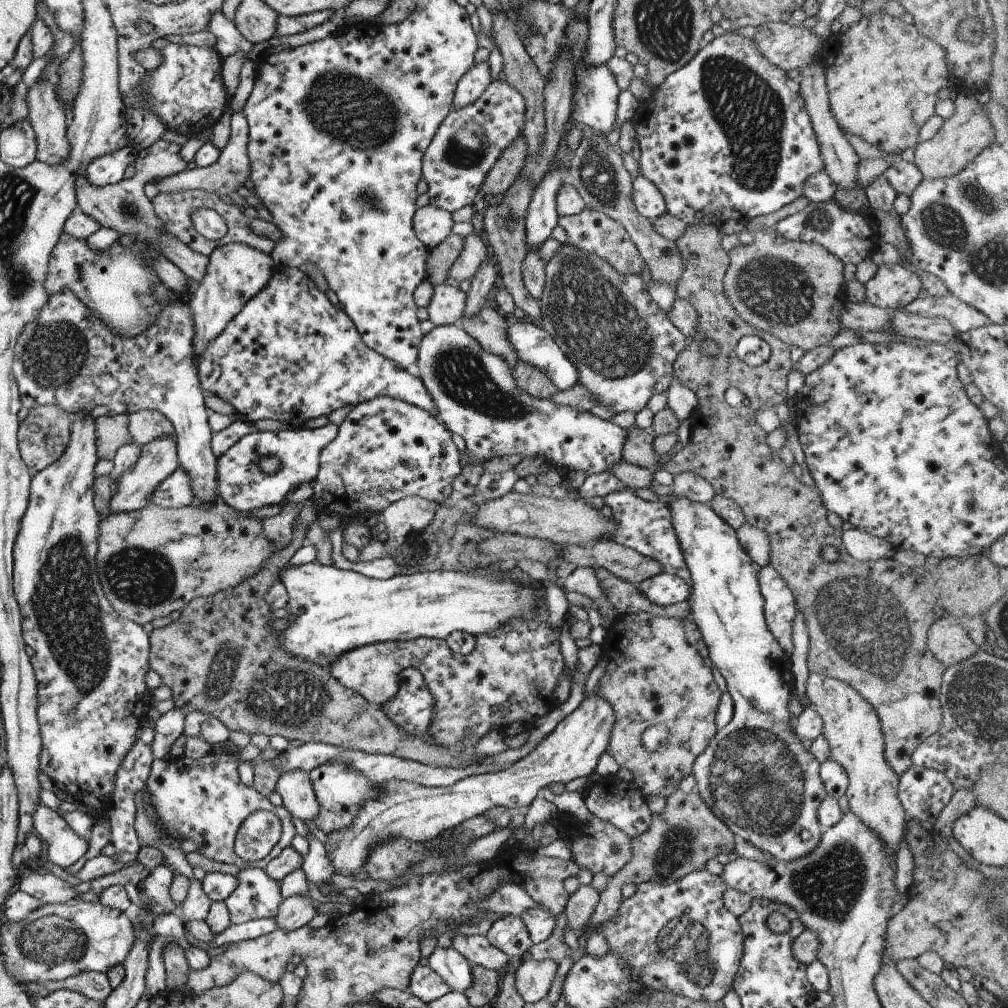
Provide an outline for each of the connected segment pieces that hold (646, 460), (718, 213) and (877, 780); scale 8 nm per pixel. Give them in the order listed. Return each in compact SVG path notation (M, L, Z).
M633 425L625 430L626 436L621 450L621 457L629 465L640 468L653 469L661 468L666 456L657 455L650 444L654 436L649 430L639 429Z
M727 32L724 36L717 36L706 46L703 46L687 64L668 75L661 85L651 94L650 98L639 101L638 108L631 119L636 138L635 157L642 177L649 180L662 195L666 213L681 220L686 226L706 222L708 224L723 224L727 220L750 222L756 216L776 212L781 206L791 203L802 196L803 182L814 173L823 169L818 145L802 97L798 90L796 79L789 79L785 71L776 68L764 60L754 48L752 39L747 39Z
M809 673L808 678L806 679L806 684L804 687L806 698L810 703L811 709L820 717L822 721L822 732L821 736L823 736L824 740L828 743L828 750L830 753L830 759L834 762L837 762L845 771L848 779L848 786L846 792L844 793L845 797L847 797L847 802L849 803L849 811L855 816L858 817L858 820L862 821L863 825L867 826L867 829L870 829L871 833L874 833L875 837L878 837L879 841L882 841L884 848L886 849L886 854L889 857L893 857L893 864L895 860L895 854L899 849L899 843L901 839L903 839L903 829L904 825L907 822L906 815L904 814L903 808L899 803L897 797L897 786L898 786L898 776L894 774L892 769L885 763L884 760L884 741L882 738L880 721L874 712L874 709L871 707L871 704L868 704L860 695L858 695L855 690L852 690L846 683L841 683L839 680L831 679L828 677L823 677L822 675L816 673Z

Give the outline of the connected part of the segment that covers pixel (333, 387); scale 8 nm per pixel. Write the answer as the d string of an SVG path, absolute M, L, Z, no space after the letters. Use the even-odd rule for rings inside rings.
M283 267L282 270L273 270L271 279L267 282L260 292L257 292L244 306L239 310L236 316L224 327L224 330L214 340L211 340L204 349L204 352L198 359L199 364L199 382L200 389L205 394L215 394L221 400L230 403L236 410L236 416L249 422L258 419L272 419L287 422L288 424L303 425L307 420L312 420L318 416L327 417L333 410L349 405L354 407L357 404L369 401L376 397L390 397L402 402L411 404L416 408L422 409L430 416L436 416L436 409L427 393L421 380L410 376L405 369L397 369L389 360L370 350L361 340L357 330L351 320L340 310L334 308L323 293L312 284L311 280L300 269Z

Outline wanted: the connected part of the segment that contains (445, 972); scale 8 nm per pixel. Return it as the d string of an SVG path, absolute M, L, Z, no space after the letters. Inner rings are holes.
M451 946L449 948L435 947L427 959L428 968L431 968L431 971L443 980L450 991L463 993L471 987L472 965Z

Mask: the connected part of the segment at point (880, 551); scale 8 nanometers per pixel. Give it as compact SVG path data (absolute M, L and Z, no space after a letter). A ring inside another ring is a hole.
M854 528L841 532L840 540L843 549L857 561L891 559L897 552L885 539L879 539Z

